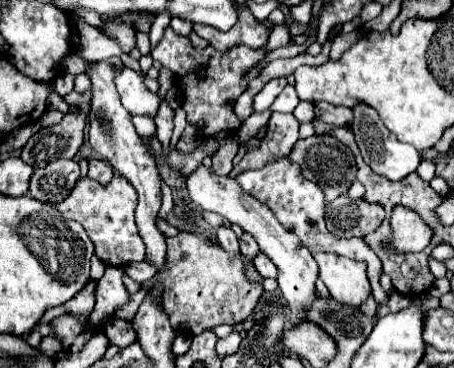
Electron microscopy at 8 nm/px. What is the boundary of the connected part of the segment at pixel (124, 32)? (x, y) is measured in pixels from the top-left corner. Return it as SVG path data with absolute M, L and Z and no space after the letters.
M103 19L103 23L105 23L103 33L113 37L125 53L129 53L135 47L135 29L133 27L129 27L129 25L109 25L105 19Z

